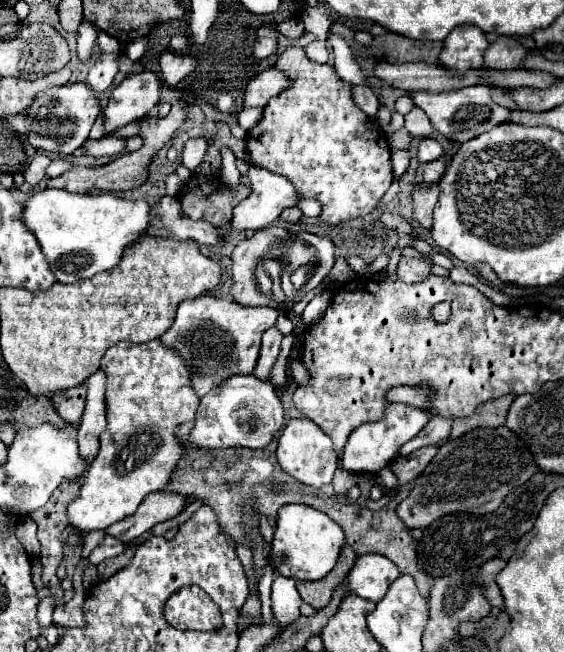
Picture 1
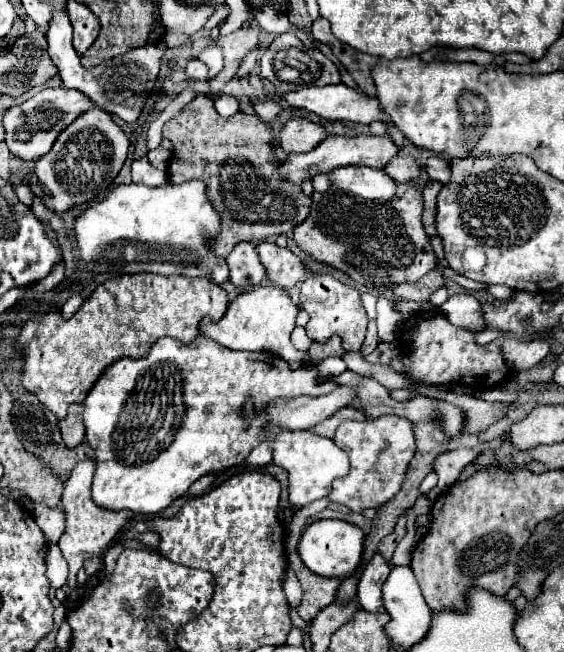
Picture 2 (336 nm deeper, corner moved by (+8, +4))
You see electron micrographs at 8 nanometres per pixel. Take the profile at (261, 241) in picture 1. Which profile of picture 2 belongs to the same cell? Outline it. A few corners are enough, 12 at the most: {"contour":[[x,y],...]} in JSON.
{"contour":[[261,242],[257,252],[273,284],[289,290],[307,268],[289,248]]}

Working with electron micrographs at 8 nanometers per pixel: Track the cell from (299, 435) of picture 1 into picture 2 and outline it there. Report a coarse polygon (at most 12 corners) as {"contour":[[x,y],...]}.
{"contour":[[307,430],[281,432],[273,462],[303,508],[347,476],[347,454]]}

